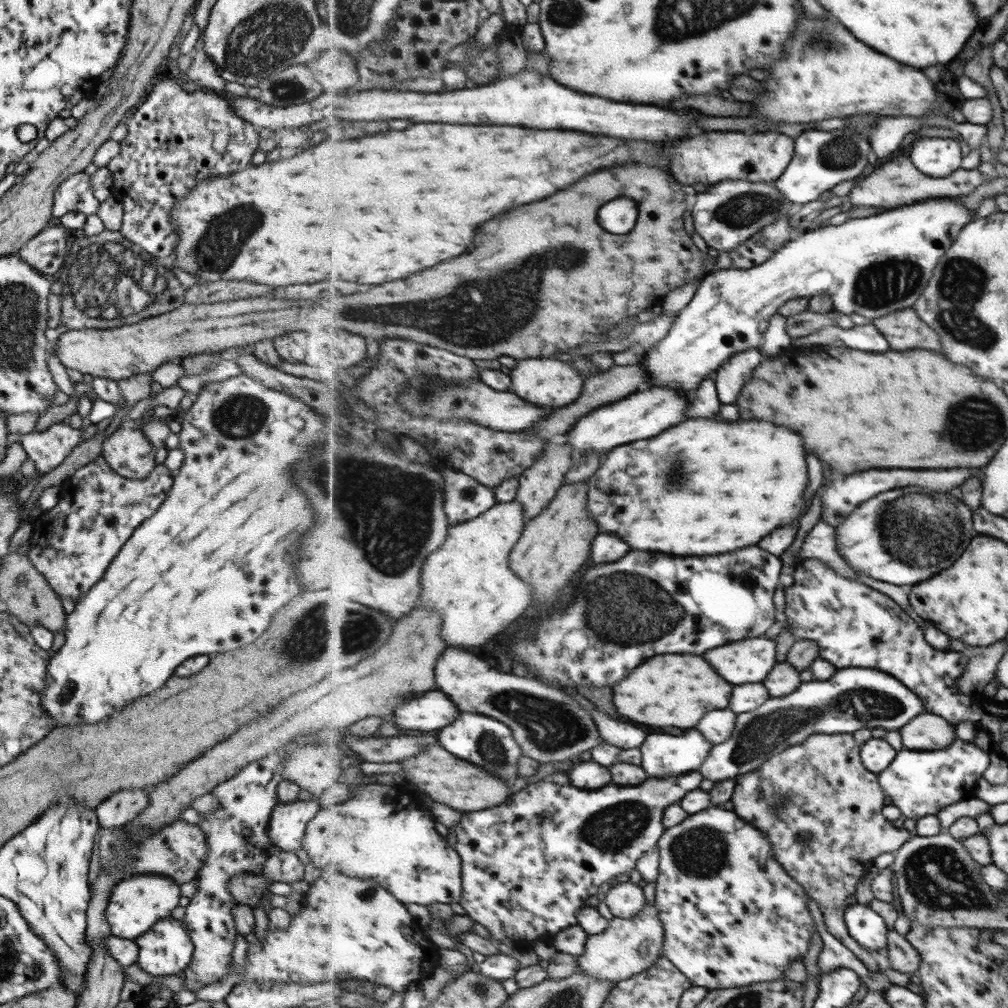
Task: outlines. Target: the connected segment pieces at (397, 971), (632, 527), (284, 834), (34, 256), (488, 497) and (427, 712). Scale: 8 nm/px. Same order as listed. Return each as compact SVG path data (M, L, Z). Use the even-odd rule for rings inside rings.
M322 870L321 880L325 880L325 884L321 884L319 888L317 888L315 884L307 884L306 891L303 893L303 895L307 897L307 904L309 904L309 900L313 900L313 904L317 904L317 908L315 908L315 906L305 906L305 908L301 908L301 912L298 911L296 914L293 914L290 918L289 925L284 929L277 929L276 927L269 925L266 929L264 942L260 942L252 935L245 937L247 942L245 972L243 972L243 977L237 983L254 981L257 984L263 984L264 982L287 982L312 985L319 982L337 982L342 986L345 985L346 987L351 988L352 984L345 984L345 980L350 980L351 983L356 980L368 980L369 982L375 982L373 986L387 986L393 991L403 992L404 990L407 990L407 986L409 986L411 982L420 982L422 978L431 976L435 970L441 966L440 948L429 939L428 934L425 931L426 927L419 924L414 915L411 914L411 911L406 907L406 903L395 898L395 895L391 894L391 891L387 891L387 888L383 887L382 884L377 883L375 880L349 878L349 875L343 875L337 870Z
M691 418L665 434L659 434L649 440L631 442L627 446L619 446L619 450L611 450L611 454L605 455L607 460L603 466L588 481L590 489L588 494L588 509L593 518L599 522L603 532L613 532L625 538L633 548L637 550L653 550L653 552L665 552L675 556L705 556L705 554L727 554L735 552L739 548L747 548L753 544L759 544L765 536L769 536L773 530L787 526L791 522L799 522L799 518L807 510L807 486L809 486L809 468L807 468L807 452L805 442L795 430L775 426L773 422L755 422L755 420L741 420L741 422L717 422L709 418Z
M312 797L289 803L278 803L267 822L270 841L289 854L301 854L301 839L307 822L318 813L319 806Z
M60 224L47 225L18 250L19 259L31 269L51 278L63 264L67 242L64 227Z
M445 472L444 491L447 516L456 525L481 516L498 503L495 488L461 472Z
M433 690L421 698L407 701L398 706L394 723L407 730L439 730L449 726L457 716L460 708L446 692Z

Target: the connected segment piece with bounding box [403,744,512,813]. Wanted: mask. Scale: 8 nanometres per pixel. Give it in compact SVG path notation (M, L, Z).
M439 744L429 746L427 752L421 752L415 758L405 760L403 764L405 764L405 772L407 772L407 778L404 780L409 780L409 782L417 784L421 790L429 792L429 798L435 802L447 804L447 806L465 813L503 805L503 802L509 801L512 795L510 782L499 778L497 774L487 772L481 766L475 766L475 764L465 762L461 758L455 758L455 754L447 752Z

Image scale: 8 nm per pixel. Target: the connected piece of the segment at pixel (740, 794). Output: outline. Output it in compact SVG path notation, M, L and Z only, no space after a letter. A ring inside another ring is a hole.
M813 734L811 737L807 738L805 742L797 746L791 746L787 748L781 754L771 758L771 760L766 761L754 775L740 776L737 780L736 789L733 795L732 803L734 805L733 811L751 823L753 826L758 827L759 830L763 831L767 838L770 839L772 846L774 847L775 858L786 868L787 872L790 872L791 877L799 883L799 885L804 886L807 894L810 898L815 900L821 908L823 914L823 919L829 932L836 936L845 946L848 946L869 968L872 972L877 972L879 969L879 964L873 958L870 950L864 948L862 944L859 944L855 938L850 935L850 930L846 925L846 910L849 905L845 908L847 904L847 898L853 896L857 892L857 884L866 876L866 874L871 870L871 864L873 860L878 856L881 856L883 852L890 852L895 854L896 851L902 848L907 841L910 840L911 834L898 825L892 822L890 819L884 816L885 797L886 791L883 790L882 784L879 781L879 776L876 773L870 772L862 762L862 745L857 742L857 739L853 737L852 734Z

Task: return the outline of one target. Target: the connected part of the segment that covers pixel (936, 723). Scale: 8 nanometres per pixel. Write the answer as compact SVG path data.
M920 714L898 731L904 749L935 751L949 749L957 737L956 726L936 714Z

